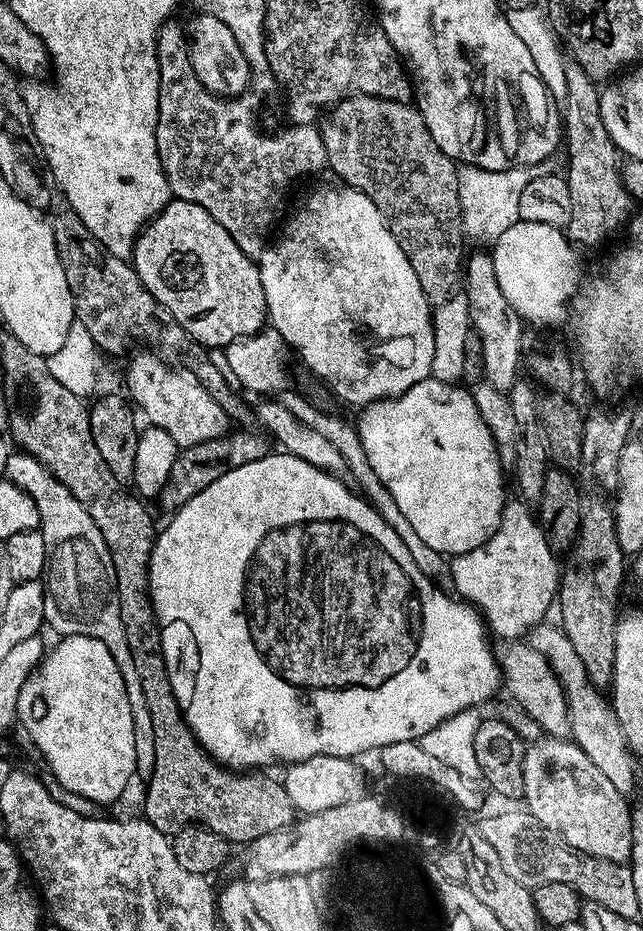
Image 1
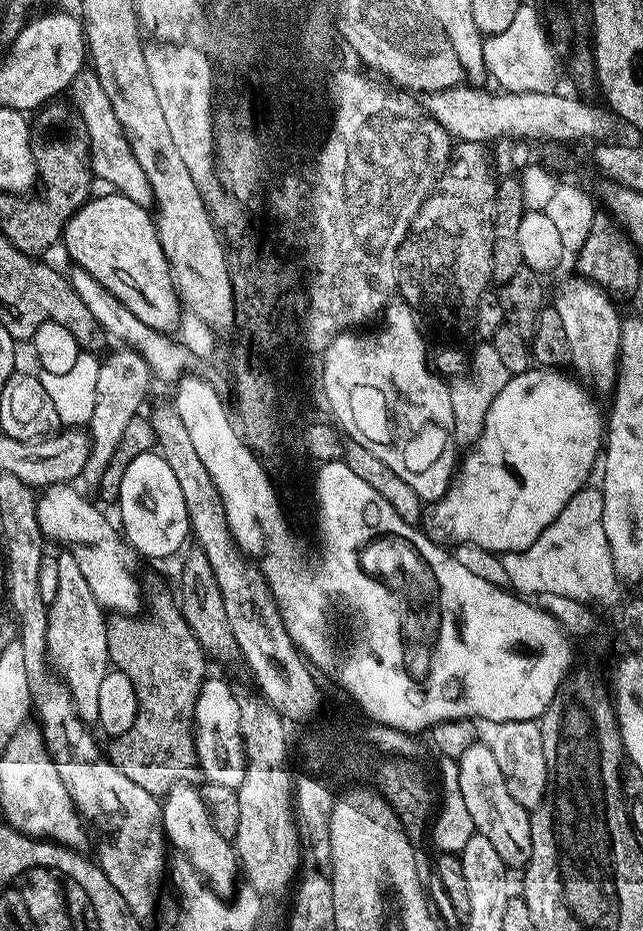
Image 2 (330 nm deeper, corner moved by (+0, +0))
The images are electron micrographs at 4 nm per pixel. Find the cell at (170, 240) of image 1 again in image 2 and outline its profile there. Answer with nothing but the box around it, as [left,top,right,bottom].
[62,194,182,334]

